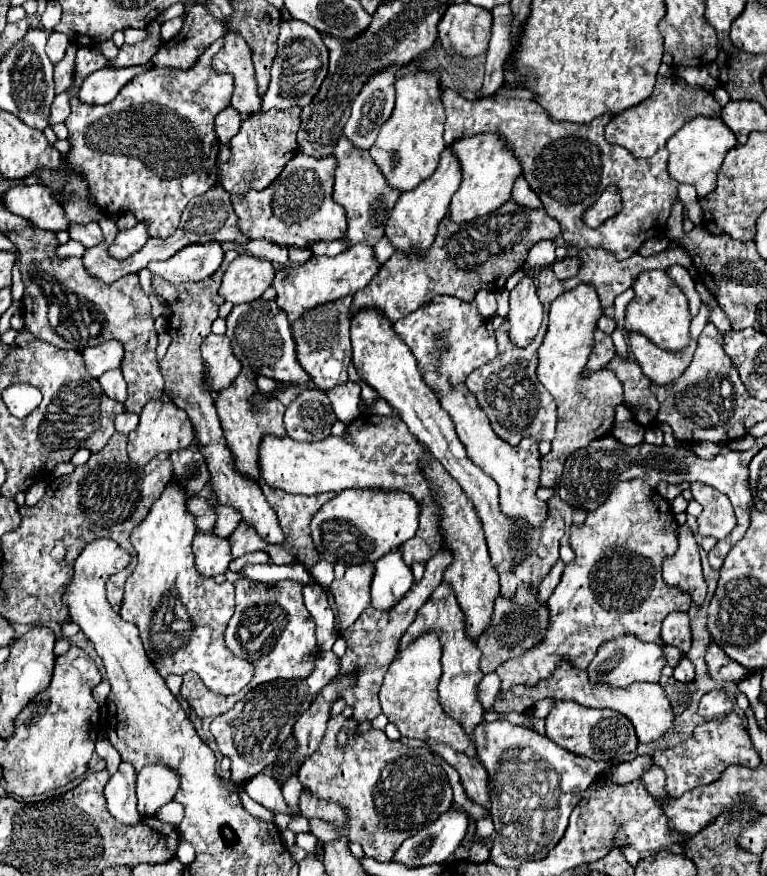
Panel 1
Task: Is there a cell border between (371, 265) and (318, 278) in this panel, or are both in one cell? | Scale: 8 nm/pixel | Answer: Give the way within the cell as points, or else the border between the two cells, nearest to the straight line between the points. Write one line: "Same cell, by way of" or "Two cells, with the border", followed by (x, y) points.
Same cell, by way of (327, 269)

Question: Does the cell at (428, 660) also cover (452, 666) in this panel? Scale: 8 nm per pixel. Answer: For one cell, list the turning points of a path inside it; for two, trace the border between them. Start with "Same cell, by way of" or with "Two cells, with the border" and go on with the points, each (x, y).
Two cells, with the border (398, 651), (406, 649), (409, 643), (412, 643), (420, 636), (429, 633), (437, 634), (442, 645), (442, 675), (438, 684), (439, 701), (441, 704)

